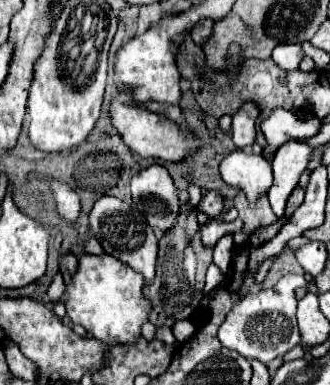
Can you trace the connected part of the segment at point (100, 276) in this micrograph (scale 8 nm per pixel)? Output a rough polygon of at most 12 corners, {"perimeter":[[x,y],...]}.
{"perimeter":[[83,254],[63,304],[107,346],[149,322],[143,274]]}

